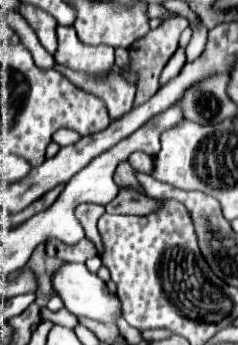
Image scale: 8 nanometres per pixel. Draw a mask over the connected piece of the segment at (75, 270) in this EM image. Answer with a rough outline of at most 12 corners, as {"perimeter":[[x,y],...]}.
{"perimeter":[[64,264],[54,288],[74,316],[102,324],[122,304],[86,264]]}

